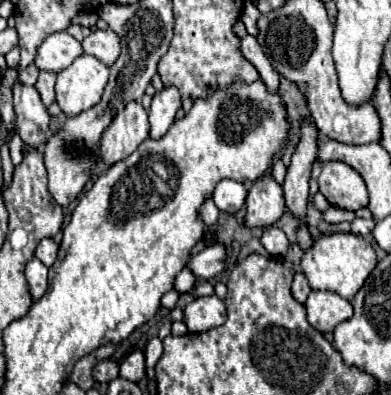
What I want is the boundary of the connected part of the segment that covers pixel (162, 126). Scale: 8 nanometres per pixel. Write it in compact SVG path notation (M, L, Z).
M164 86L162 92L154 94L152 106L148 112L150 138L160 138L164 136L164 132L168 132L180 106L182 106L182 100L180 100L180 90L176 86Z

